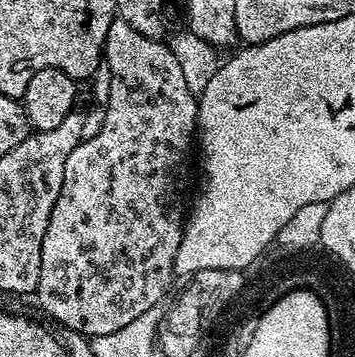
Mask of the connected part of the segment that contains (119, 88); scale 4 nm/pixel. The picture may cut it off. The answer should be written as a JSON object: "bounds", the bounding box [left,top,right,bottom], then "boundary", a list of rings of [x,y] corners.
{"bounds":[35,18,198,339],"boundary":[[[116,18],[110,24],[110,32],[106,32],[106,40],[104,41],[104,56],[102,59],[103,65],[108,66],[108,103],[102,106],[104,119],[102,120],[102,128],[98,132],[98,136],[93,138],[85,138],[83,142],[78,144],[78,148],[74,148],[74,152],[70,152],[70,160],[66,160],[66,172],[62,180],[62,192],[58,196],[58,200],[54,204],[54,212],[50,212],[50,220],[46,228],[46,236],[42,236],[42,268],[40,269],[40,279],[36,285],[35,301],[40,301],[40,306],[53,318],[56,322],[61,322],[61,327],[64,330],[73,330],[79,334],[87,336],[89,339],[97,338],[98,336],[106,336],[110,332],[118,332],[118,328],[126,328],[126,324],[130,324],[130,320],[134,320],[137,316],[142,316],[142,312],[147,312],[150,308],[154,308],[154,304],[164,302],[169,297],[168,285],[174,279],[174,271],[176,268],[176,257],[178,256],[178,248],[182,244],[182,236],[184,235],[184,223],[186,221],[186,202],[180,199],[180,193],[184,190],[184,177],[188,174],[188,166],[184,161],[188,158],[188,149],[193,149],[194,135],[196,129],[196,108],[198,105],[197,95],[192,94],[186,86],[186,79],[182,74],[182,65],[176,61],[171,45],[165,44],[159,38],[147,38],[142,36],[142,32],[134,32],[134,28],[130,28],[130,24],[126,24],[126,20]]]}

